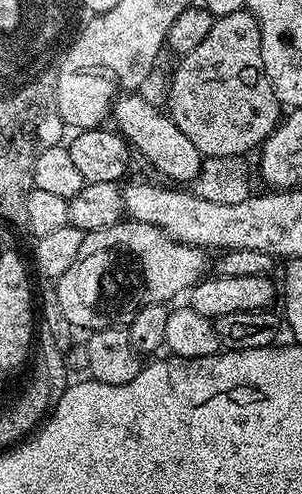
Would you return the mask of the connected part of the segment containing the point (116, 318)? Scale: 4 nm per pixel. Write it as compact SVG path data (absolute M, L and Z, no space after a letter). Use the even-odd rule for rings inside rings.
M121 219L109 229L99 229L84 235L82 247L78 247L78 255L74 255L74 263L66 267L61 277L55 278L58 307L70 325L77 330L126 327L144 305L162 305L171 302L171 297L176 297L179 293L180 296L187 294L205 276L204 268L207 265L209 268L210 261L208 263L204 257L207 257L205 250L197 249L195 245L181 245L158 227L141 221Z

